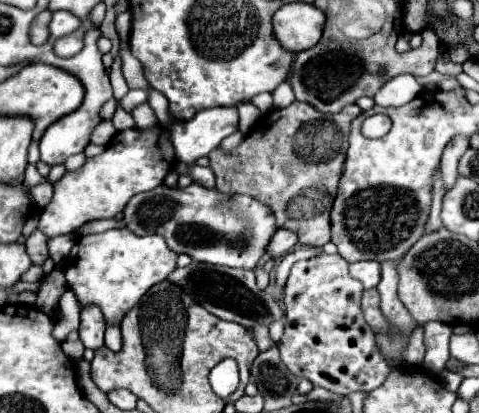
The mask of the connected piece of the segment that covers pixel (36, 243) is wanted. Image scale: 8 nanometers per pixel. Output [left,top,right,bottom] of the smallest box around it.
[25,230,49,266]

